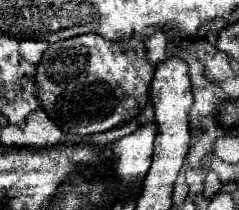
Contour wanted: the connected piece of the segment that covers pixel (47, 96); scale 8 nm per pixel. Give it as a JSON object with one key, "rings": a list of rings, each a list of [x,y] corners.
{"rings":[[[83,34],[51,44],[37,64],[35,74],[37,98],[43,110],[63,132],[79,138],[111,130],[137,116],[149,100],[149,84],[153,80],[153,64],[140,42],[141,38],[117,42],[97,34]]]}

